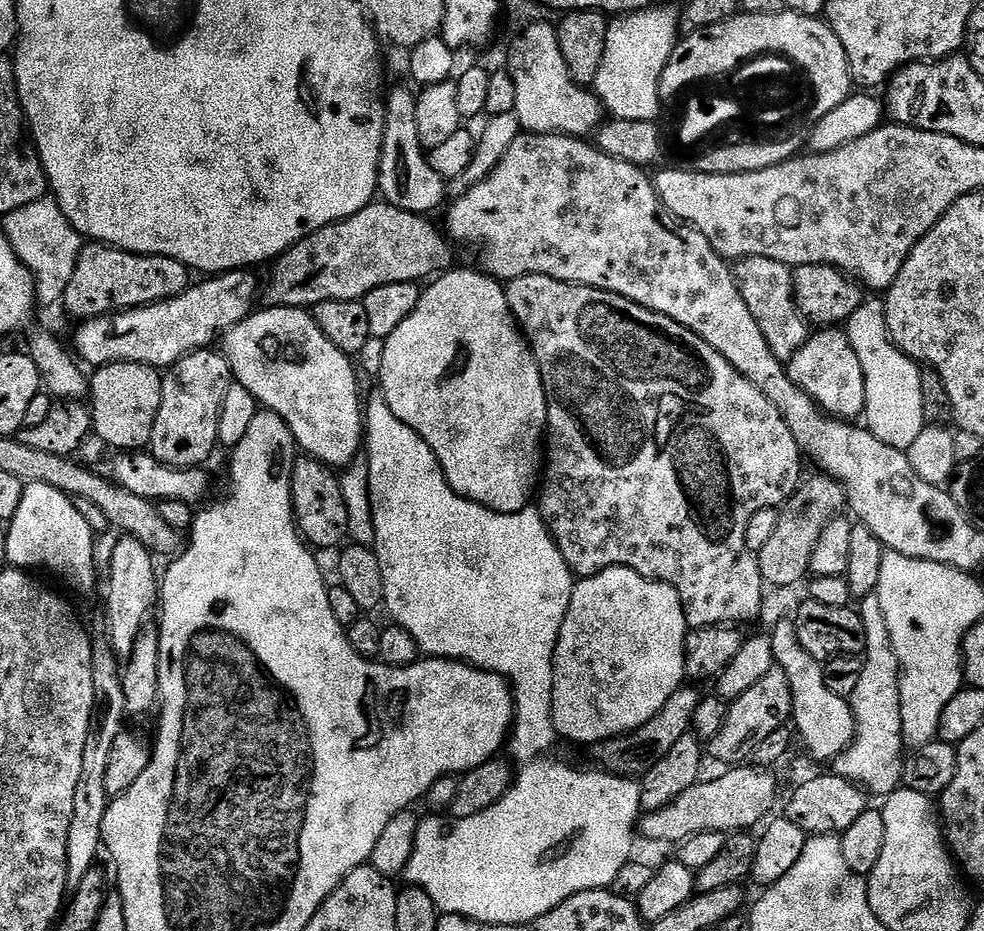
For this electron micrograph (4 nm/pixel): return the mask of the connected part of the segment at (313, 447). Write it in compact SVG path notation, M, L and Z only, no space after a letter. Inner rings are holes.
M264 306L261 309L261 312L259 310L253 311L242 322L238 322L231 330L225 332L222 337L222 345L224 344L222 354L227 358L228 365L232 367L235 383L246 386L246 390L250 390L250 394L254 394L256 403L261 409L278 414L288 423L292 436L296 439L297 449L305 457L319 460L321 464L326 464L333 470L341 470L340 468L346 467L359 452L361 455L362 441L365 439L362 396L360 400L360 386L356 382L356 370L352 366L353 357L348 356L342 350L338 350L338 346L334 346L334 342L330 342L326 338L326 334L322 334L322 330L318 330L318 326L312 320L311 311L303 308L277 308L275 306Z

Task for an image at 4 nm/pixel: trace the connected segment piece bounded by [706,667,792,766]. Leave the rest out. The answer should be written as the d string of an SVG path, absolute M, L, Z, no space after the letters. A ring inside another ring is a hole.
M775 667L770 670L754 685L742 698L731 701L728 704L726 722L722 722L722 730L714 734L714 738L707 741L706 752L719 763L727 766L740 766L751 761L754 750L762 746L762 741L774 730L785 727L792 718L792 691L781 668Z

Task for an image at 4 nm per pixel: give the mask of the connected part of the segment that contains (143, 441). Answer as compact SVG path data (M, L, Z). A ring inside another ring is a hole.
M118 362L97 367L93 372L96 373L90 376L90 411L95 439L109 449L147 449L152 443L154 418L158 418L164 397L161 369L142 362Z

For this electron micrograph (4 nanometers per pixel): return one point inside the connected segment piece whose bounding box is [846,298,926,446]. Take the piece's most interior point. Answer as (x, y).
(893, 413)

